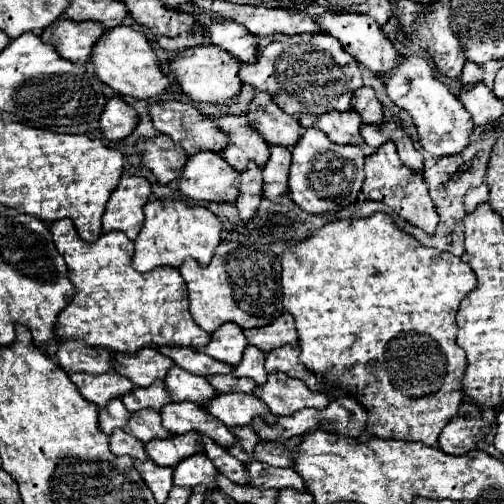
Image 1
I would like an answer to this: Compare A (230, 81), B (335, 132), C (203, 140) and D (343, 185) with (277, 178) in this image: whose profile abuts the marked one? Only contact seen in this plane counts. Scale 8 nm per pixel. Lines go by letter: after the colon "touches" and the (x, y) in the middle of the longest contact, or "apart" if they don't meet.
A: apart
B: apart
C: apart
D: touches (288, 170)

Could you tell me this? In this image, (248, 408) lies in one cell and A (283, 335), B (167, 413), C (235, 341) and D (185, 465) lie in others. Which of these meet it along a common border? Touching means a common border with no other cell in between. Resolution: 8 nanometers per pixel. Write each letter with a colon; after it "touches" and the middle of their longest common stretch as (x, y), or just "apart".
A: apart
B: touches (215, 417)
C: apart
D: apart

